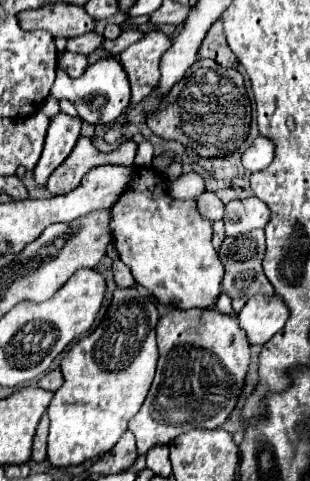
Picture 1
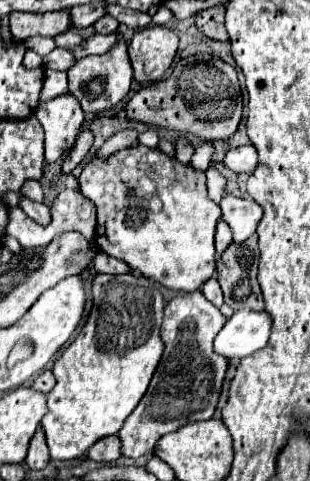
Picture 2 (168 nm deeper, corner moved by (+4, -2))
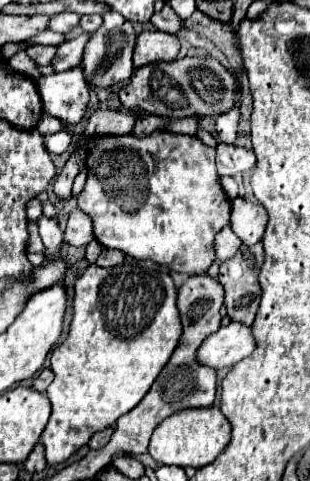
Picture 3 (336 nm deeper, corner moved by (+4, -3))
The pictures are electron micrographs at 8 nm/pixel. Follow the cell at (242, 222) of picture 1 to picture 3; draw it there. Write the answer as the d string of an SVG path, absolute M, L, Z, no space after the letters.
M236 197L232 201L230 227L242 239L244 245L258 243L264 235L266 223L268 223L268 213L260 203L250 203L242 197Z

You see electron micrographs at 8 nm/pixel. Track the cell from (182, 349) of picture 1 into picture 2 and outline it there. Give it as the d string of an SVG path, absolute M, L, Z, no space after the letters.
M202 290L190 294L182 292L166 304L162 322L162 340L166 348L162 360L144 398L118 432L120 452L124 456L142 458L152 452L160 436L174 432L188 422L212 418L228 368L228 360L212 352L212 342L224 322L226 318L222 312L204 298Z

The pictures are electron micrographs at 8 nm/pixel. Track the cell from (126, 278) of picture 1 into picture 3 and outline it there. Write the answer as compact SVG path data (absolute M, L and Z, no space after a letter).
M104 249L100 251L98 259L96 259L96 265L100 267L116 267L118 263L124 263L124 253L116 251L116 249Z

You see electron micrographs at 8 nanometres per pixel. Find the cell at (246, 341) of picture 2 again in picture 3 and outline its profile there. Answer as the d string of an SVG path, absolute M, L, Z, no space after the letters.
M232 321L206 337L206 341L198 349L198 361L214 369L232 367L240 359L248 357L254 349L256 339L252 335L252 327Z

